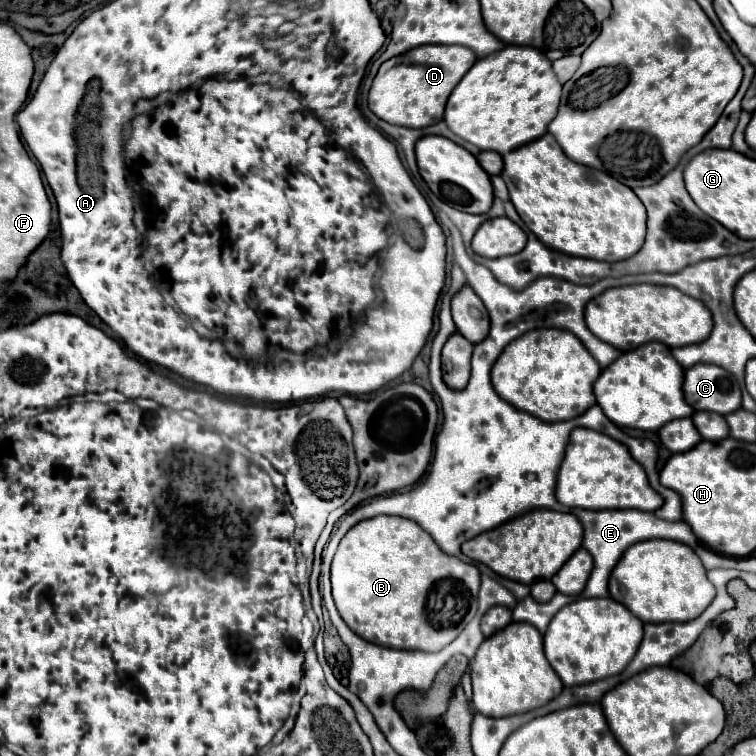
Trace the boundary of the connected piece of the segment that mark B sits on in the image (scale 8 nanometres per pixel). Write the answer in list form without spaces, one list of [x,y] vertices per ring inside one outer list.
[[[390,515],[354,525],[332,561],[332,597],[344,623],[374,645],[440,651],[478,611],[480,571],[446,555],[414,521]]]

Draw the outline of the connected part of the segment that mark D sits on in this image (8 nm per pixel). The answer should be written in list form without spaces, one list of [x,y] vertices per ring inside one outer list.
[[[424,45],[384,61],[374,77],[368,107],[390,125],[428,127],[442,121],[446,101],[458,81],[476,63],[476,55],[462,45]]]

